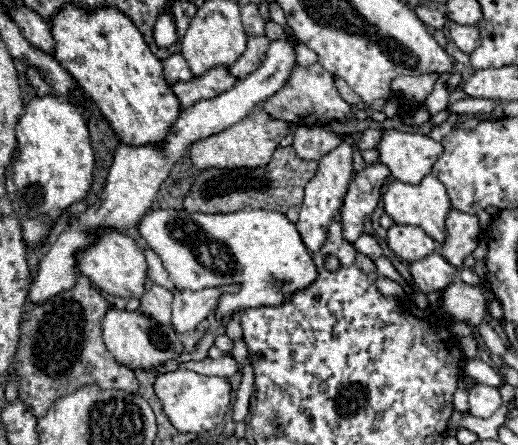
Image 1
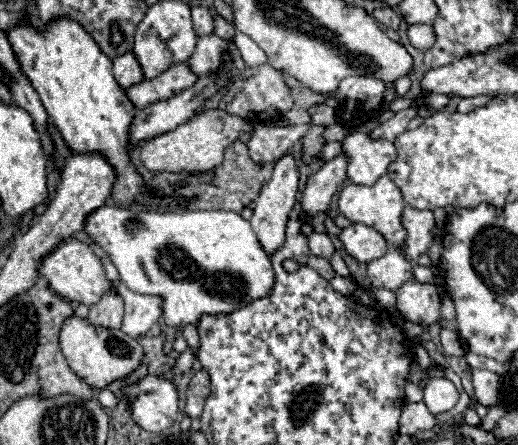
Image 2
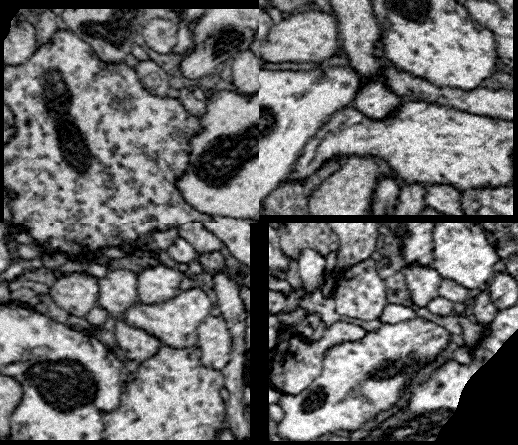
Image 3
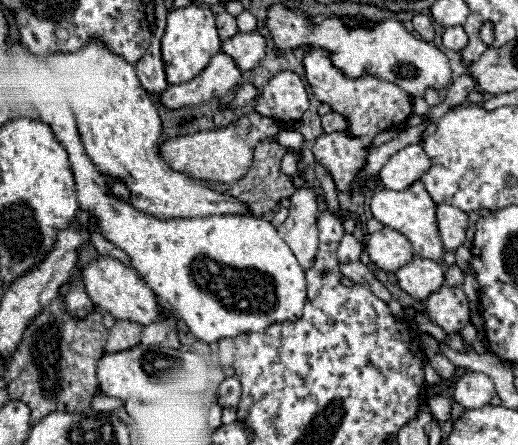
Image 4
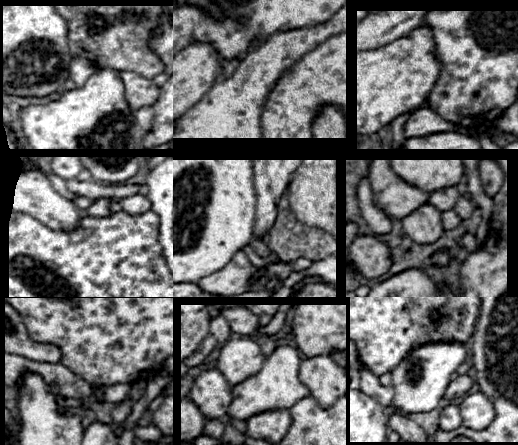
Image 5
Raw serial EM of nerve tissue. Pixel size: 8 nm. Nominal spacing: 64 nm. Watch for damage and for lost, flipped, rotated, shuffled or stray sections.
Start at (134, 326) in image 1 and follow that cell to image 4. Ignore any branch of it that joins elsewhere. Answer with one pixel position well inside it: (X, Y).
(154, 382)

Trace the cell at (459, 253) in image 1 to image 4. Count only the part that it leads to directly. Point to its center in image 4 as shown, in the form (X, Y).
(452, 223)

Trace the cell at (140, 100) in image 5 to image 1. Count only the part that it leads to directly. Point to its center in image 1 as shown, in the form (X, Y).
(156, 305)

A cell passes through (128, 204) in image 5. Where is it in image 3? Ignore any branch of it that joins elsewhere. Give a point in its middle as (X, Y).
(190, 103)

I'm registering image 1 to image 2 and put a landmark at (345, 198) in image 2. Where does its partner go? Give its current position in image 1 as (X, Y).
(392, 198)

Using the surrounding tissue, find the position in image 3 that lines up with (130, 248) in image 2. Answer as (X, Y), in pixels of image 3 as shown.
(299, 94)

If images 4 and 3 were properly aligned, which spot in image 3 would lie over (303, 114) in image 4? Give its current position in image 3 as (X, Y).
(335, 298)

